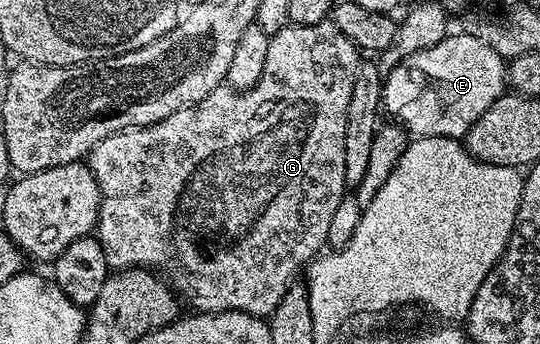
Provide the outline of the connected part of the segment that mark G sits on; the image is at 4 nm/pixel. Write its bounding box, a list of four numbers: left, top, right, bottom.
[88,19,360,318]

